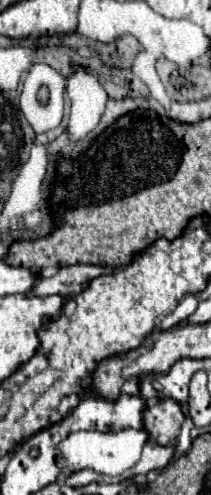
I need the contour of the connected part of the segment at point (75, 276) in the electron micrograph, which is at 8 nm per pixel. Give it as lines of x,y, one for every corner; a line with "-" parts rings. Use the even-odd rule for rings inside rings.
80,264
64,266
54,276
42,276
28,294
30,296
52,296
52,294
74,296
76,292
84,290
92,278
108,272
112,270
104,266
80,266

